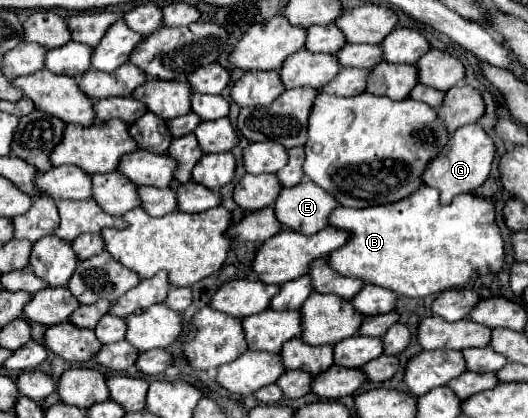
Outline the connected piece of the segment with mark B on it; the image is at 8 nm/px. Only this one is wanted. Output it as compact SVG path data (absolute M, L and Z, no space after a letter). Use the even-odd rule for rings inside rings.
M420 187L416 193L388 205L376 205L366 209L336 207L328 217L328 225L350 233L348 243L330 253L328 265L344 277L390 289L400 297L418 299L436 295L446 289L462 287L480 275L500 271L504 265L504 241L502 231L496 225L494 205L490 203L490 199L480 199L472 193L454 197L450 205L440 205L436 189Z

